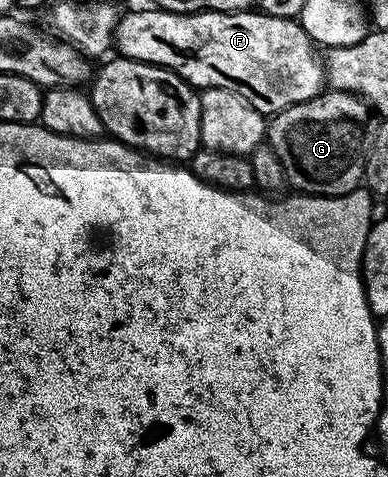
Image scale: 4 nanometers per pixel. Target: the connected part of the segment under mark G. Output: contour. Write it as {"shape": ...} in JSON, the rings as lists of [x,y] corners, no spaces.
{"shape":[[[322,91],[298,105],[289,105],[267,121],[267,143],[283,163],[286,182],[298,194],[342,197],[353,193],[365,175],[371,109],[353,93]]]}

